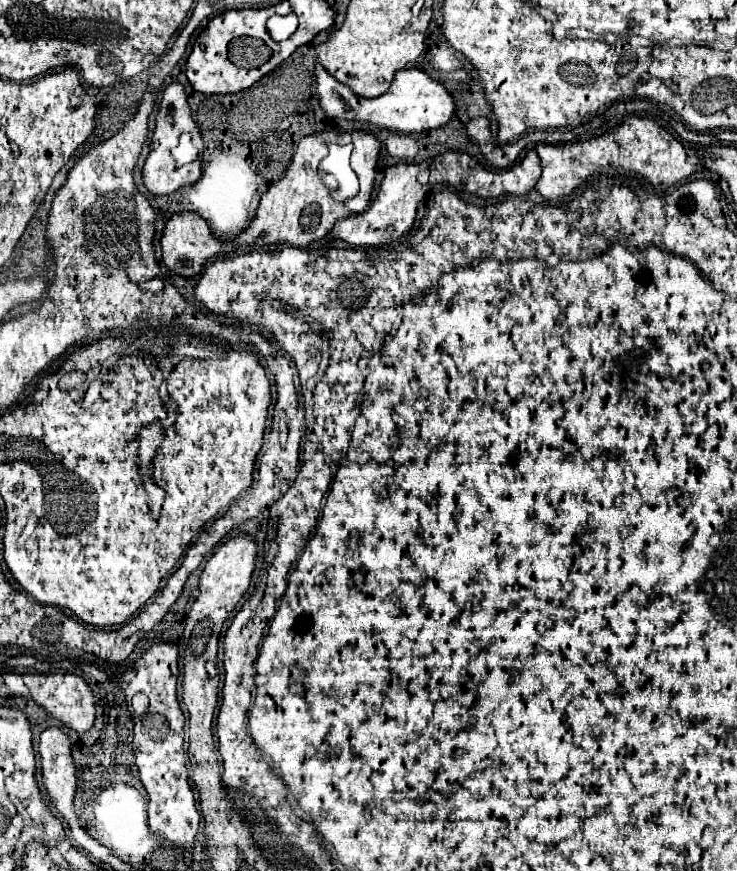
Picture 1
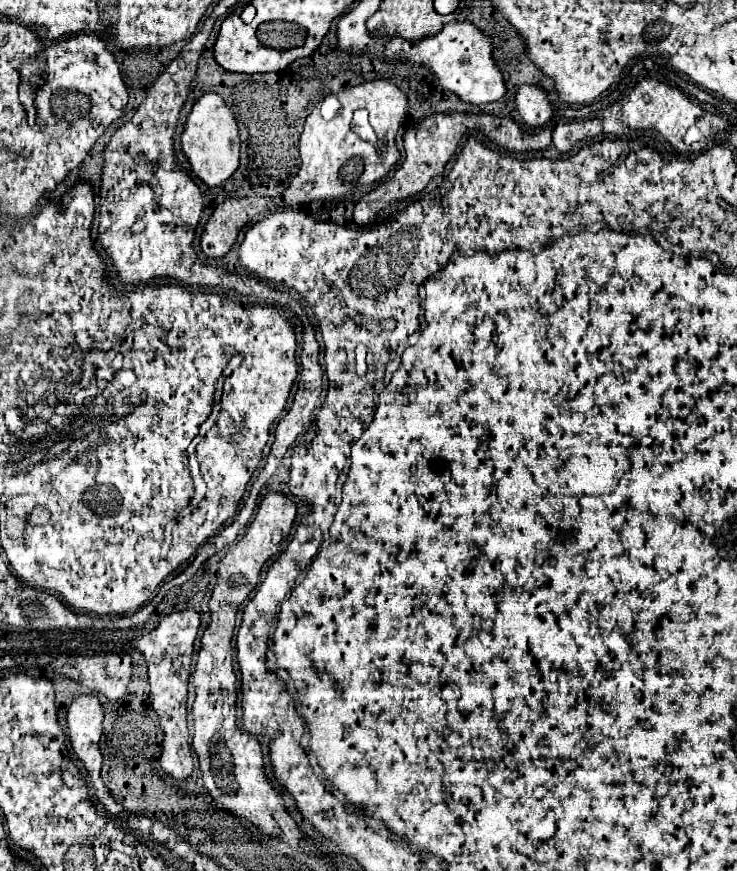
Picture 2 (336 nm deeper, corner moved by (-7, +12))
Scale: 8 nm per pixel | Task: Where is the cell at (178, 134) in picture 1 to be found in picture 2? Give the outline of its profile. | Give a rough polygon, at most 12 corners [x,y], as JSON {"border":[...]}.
{"border":[[218,94],[194,102],[180,136],[192,172],[218,186],[236,172],[240,136]]}

